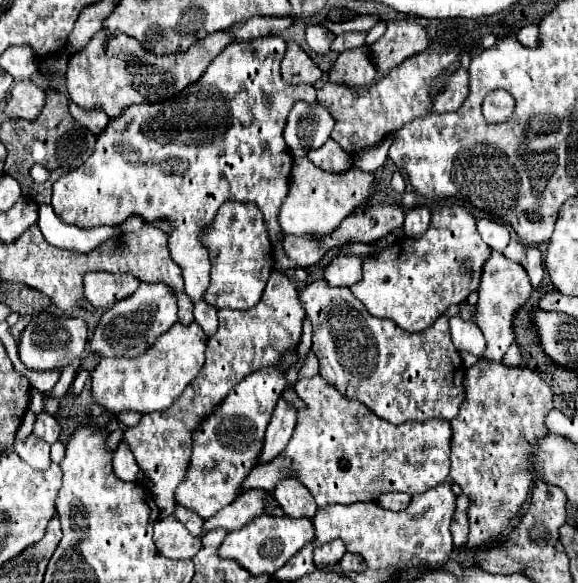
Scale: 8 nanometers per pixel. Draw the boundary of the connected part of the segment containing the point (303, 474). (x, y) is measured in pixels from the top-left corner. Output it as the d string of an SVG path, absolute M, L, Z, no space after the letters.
M321 375L299 379L295 383L295 391L307 403L307 409L299 413L299 423L289 445L277 459L249 471L245 483L241 483L241 495L253 487L273 491L277 481L295 473L311 491L315 503L325 507L331 503L349 505L355 501L375 501L387 491L415 495L447 479L453 435L449 421L433 419L423 423L409 421L403 425L391 425L389 421L373 415L361 403L345 399Z

